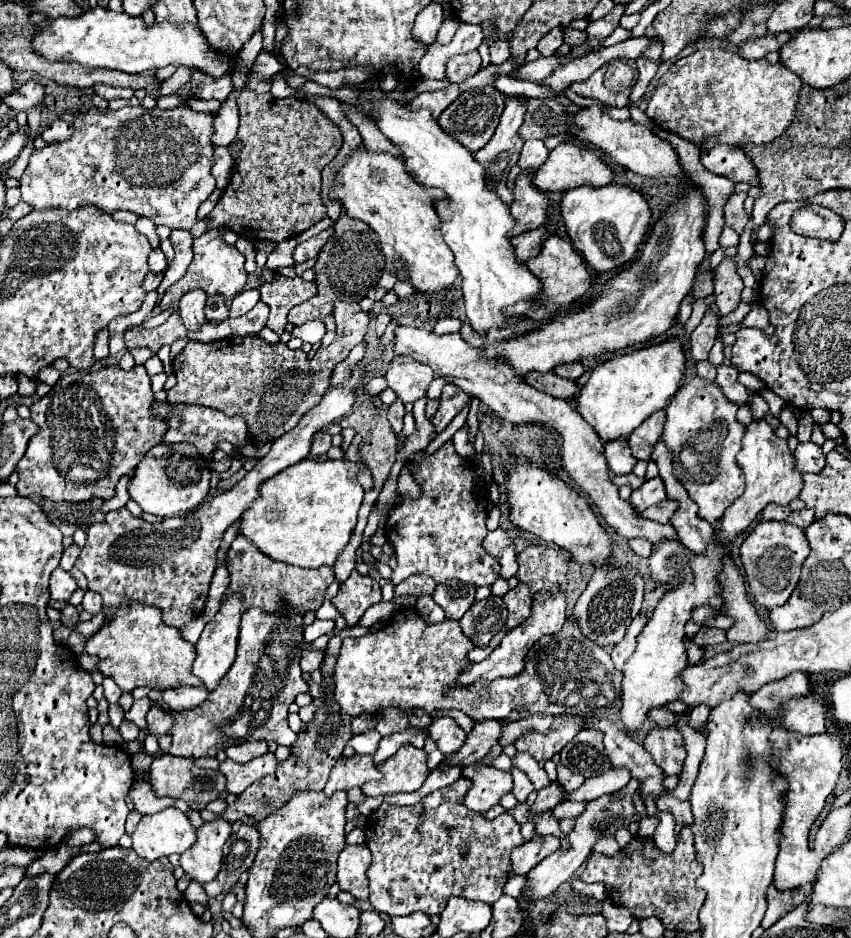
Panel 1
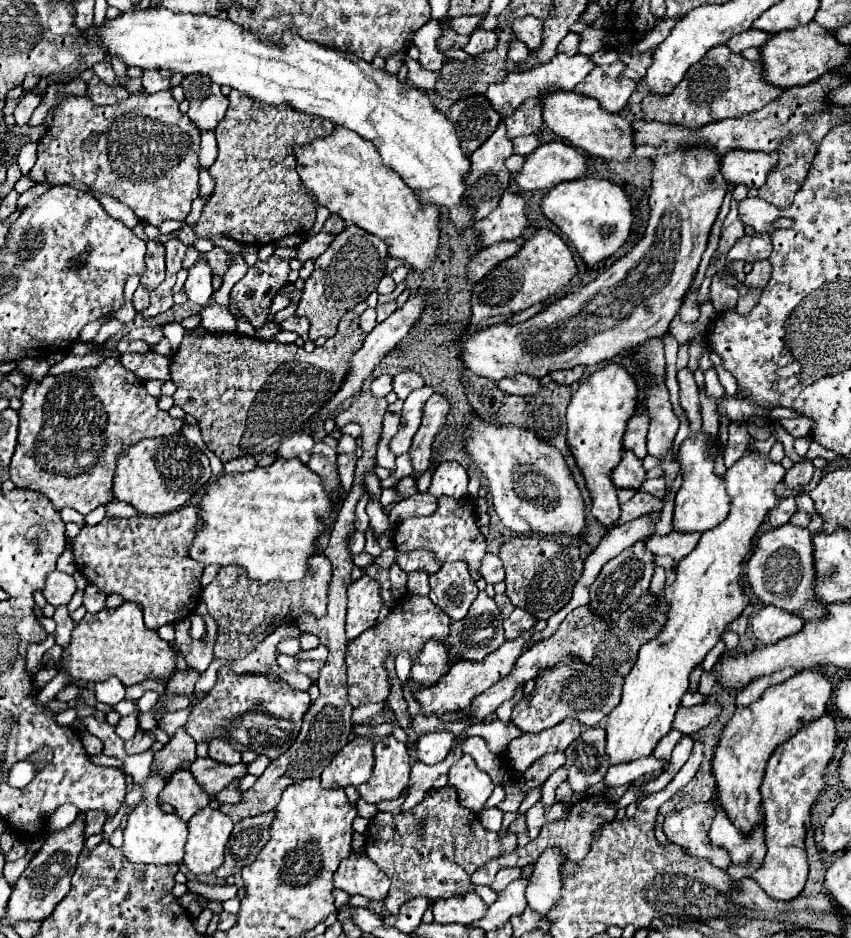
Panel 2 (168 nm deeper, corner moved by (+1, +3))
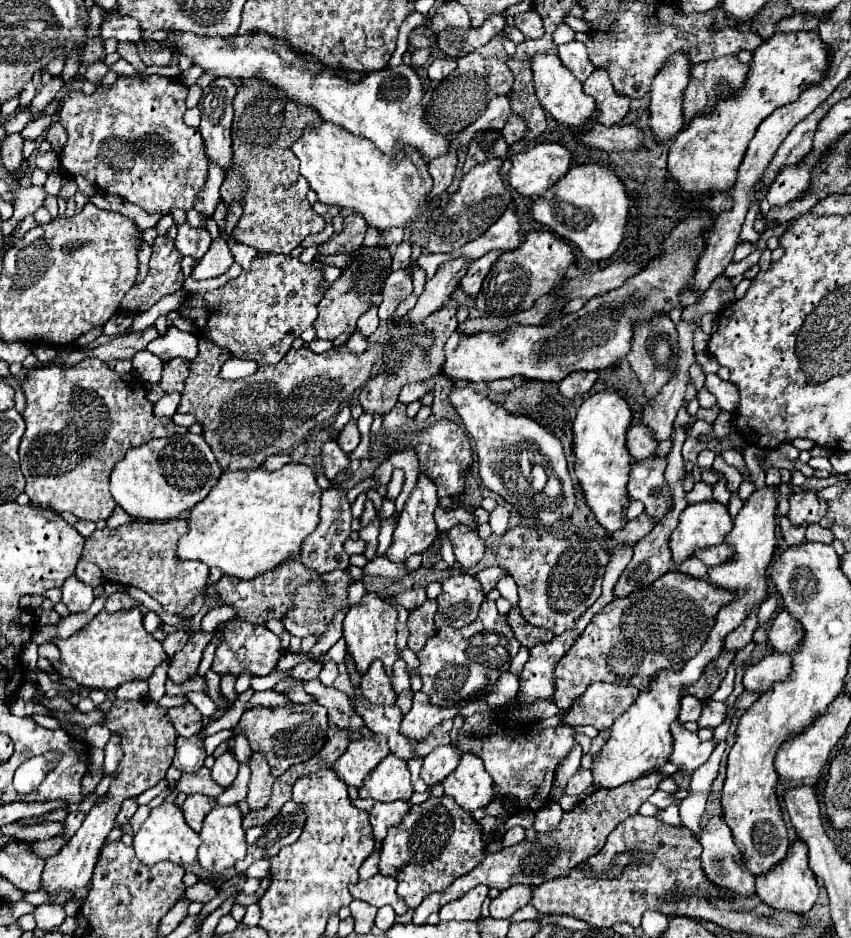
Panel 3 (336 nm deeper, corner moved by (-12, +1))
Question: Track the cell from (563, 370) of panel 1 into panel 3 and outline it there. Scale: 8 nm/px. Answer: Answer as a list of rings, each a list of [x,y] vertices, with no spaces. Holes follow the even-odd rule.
[[[573,372],[565,380],[559,382],[559,392],[565,398],[573,400],[573,398],[585,396],[595,384],[595,380],[597,380],[597,372]]]

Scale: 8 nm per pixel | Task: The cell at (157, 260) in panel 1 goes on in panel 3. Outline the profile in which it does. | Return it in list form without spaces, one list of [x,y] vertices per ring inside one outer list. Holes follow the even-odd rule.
[[[157,236],[153,244],[153,254],[149,260],[149,272],[143,282],[137,282],[129,294],[121,300],[121,310],[125,312],[145,312],[157,304],[163,296],[175,294],[183,288],[183,272],[179,268],[181,254],[173,240],[167,236]]]

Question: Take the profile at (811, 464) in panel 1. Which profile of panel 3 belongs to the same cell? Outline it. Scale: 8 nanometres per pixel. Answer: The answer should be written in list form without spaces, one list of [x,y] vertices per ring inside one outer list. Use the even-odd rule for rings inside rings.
[[[815,490],[809,492],[799,492],[791,496],[791,508],[789,508],[789,522],[793,522],[793,526],[809,526],[809,524],[817,524],[823,514],[825,514],[825,500],[817,498]]]

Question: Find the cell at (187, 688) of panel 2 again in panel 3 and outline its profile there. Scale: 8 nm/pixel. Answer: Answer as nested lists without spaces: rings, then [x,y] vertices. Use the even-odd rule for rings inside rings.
[[[187,702],[185,706],[179,706],[179,708],[171,708],[167,712],[167,716],[171,718],[177,736],[183,736],[183,738],[191,738],[191,736],[199,734],[201,726],[203,726],[201,712],[191,702]]]

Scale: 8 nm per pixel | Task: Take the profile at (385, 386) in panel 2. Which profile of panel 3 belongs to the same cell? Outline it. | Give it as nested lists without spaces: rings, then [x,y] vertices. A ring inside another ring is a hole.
[[[417,382],[417,384],[405,384],[403,390],[401,390],[401,394],[399,394],[399,402],[411,404],[411,402],[421,400],[429,392],[433,392],[433,390],[427,384],[421,384],[421,382]]]

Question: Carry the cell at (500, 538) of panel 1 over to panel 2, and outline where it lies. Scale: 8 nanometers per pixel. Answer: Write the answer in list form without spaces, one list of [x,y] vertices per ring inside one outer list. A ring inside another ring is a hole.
[[[486,552],[484,560],[482,560],[482,566],[480,566],[480,574],[488,584],[502,582],[504,580],[504,568],[500,564],[500,556],[492,554],[492,552]]]

